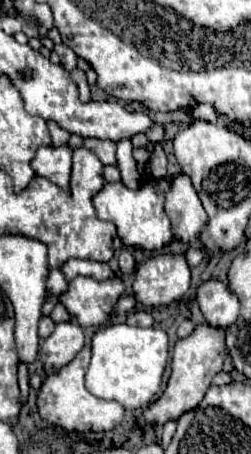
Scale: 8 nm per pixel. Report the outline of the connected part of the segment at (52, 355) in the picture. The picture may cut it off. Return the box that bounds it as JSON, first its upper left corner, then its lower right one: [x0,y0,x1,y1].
[40,322,84,374]

